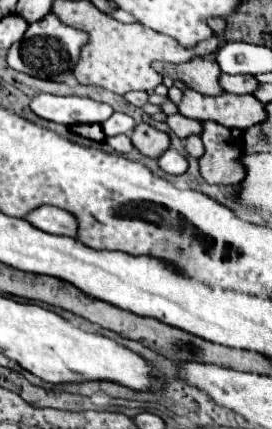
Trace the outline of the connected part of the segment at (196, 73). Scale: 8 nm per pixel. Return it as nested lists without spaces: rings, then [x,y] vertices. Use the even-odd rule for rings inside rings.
[[[191,59],[187,63],[161,63],[155,61],[153,69],[161,73],[163,77],[171,77],[173,81],[181,81],[185,87],[191,87],[203,95],[219,95],[223,89],[219,89],[219,75],[221,69],[217,61],[211,59]]]

